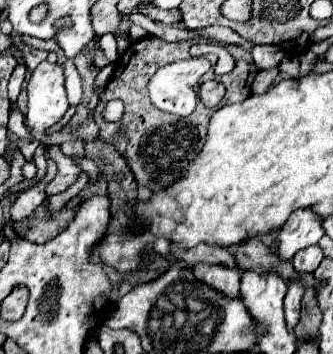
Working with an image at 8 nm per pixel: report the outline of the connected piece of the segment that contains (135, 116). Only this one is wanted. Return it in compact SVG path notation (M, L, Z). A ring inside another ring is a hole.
M145 37L145 39L131 43L129 49L117 59L115 73L107 83L107 93L95 111L95 121L101 129L99 139L113 145L115 151L127 161L137 185L149 187L151 191L161 191L161 189L165 189L165 183L175 183L183 177L183 167L187 169L191 165L193 157L197 157L201 153L205 139L207 139L209 119L215 113L215 109L209 109L203 105L203 101L199 101L193 115L179 117L173 113L159 111L149 101L147 83L153 77L153 73L159 67L163 67L167 61L189 57L189 47L191 47L191 41L167 43L159 37ZM109 99L121 99L125 105L125 113L123 113L121 121L117 121L117 123L109 123L103 117L103 109ZM119 127L127 129L127 135L121 139L117 137Z

